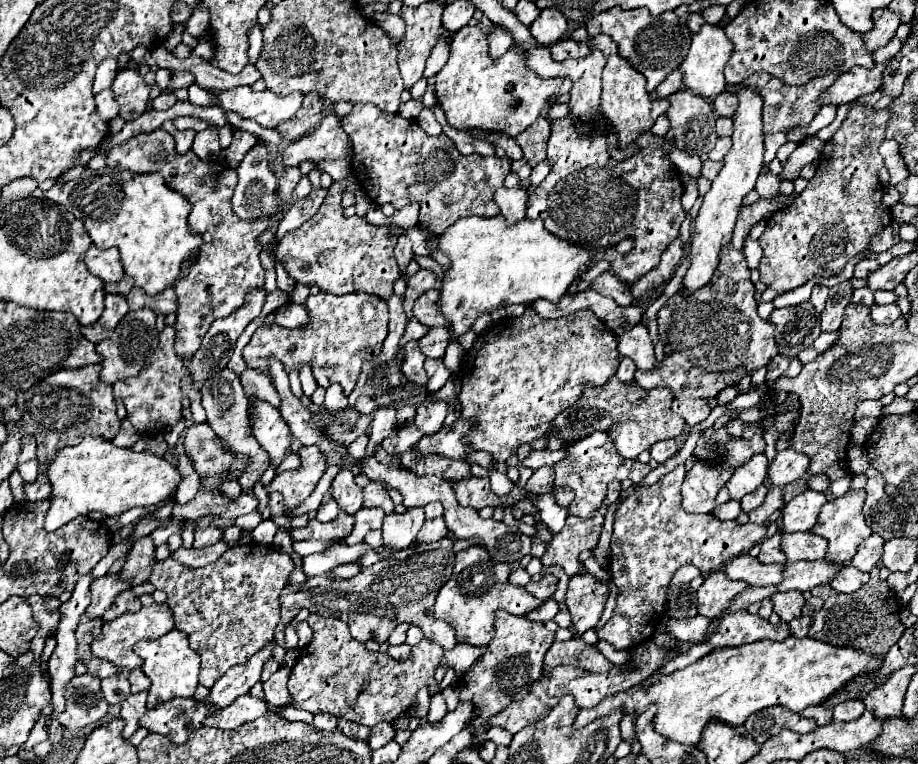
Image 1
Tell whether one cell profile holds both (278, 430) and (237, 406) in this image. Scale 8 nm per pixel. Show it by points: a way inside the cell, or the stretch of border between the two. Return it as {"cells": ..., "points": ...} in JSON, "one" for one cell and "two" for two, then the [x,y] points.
{"cells":"two","points":[[249,398],[250,424],[253,438],[260,444],[260,447],[262,447],[262,449],[265,449],[265,452],[268,452],[271,463]]}

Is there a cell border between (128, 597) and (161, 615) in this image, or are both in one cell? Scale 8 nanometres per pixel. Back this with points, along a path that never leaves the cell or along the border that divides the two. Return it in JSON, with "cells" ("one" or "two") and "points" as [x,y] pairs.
{"cells":"two","points":[[105,622],[113,621],[114,619],[116,619],[116,617],[119,617],[120,615],[125,615],[126,613],[137,613],[143,606]]}

